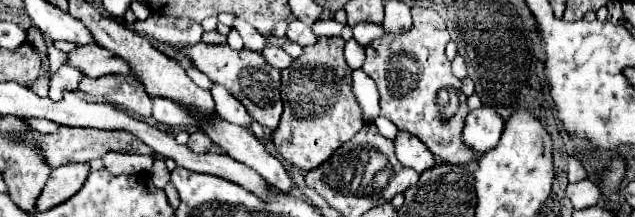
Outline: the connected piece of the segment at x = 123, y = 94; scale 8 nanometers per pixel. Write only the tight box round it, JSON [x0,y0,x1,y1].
[78,74,152,118]

